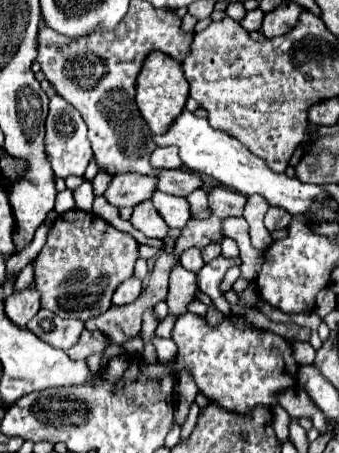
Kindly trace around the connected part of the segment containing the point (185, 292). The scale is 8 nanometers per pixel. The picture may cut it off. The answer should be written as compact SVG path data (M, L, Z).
M177 262L177 266L173 266L171 276L169 276L169 296L167 296L169 312L173 312L175 316L185 314L187 312L187 304L195 300L197 292L199 290L195 286L195 274L185 270Z

